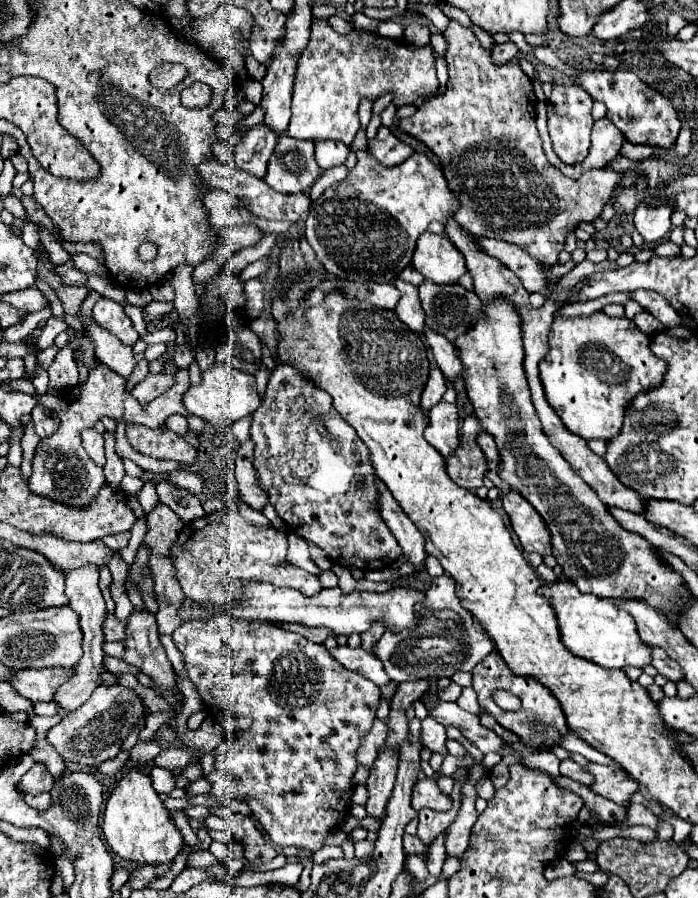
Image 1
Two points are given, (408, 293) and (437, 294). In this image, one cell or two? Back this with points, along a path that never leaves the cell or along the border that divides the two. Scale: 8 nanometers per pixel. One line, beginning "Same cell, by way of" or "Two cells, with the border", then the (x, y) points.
Two cells, with the border (417, 286), (417, 288), (419, 289), (419, 298), (422, 304), (422, 309), (424, 309), (425, 313), (426, 327)

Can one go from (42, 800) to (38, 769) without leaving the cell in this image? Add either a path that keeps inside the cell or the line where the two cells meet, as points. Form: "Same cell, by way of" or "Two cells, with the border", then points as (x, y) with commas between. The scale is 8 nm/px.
Two cells, with the border (19, 785), (20, 789), (23, 789), (23, 792), (28, 792), (31, 794), (38, 794), (41, 792), (49, 793)

